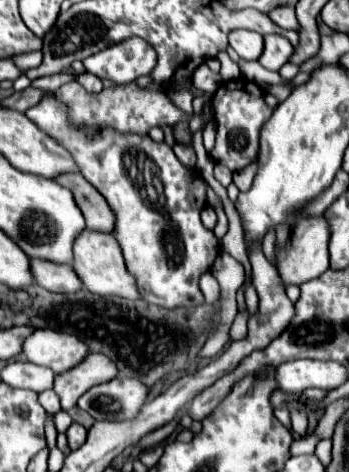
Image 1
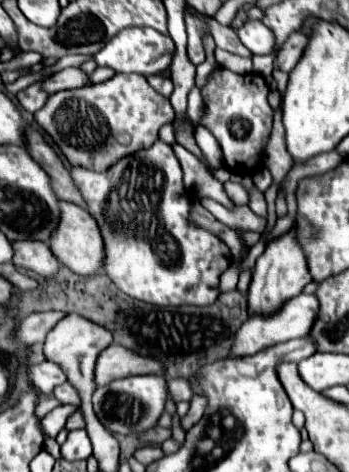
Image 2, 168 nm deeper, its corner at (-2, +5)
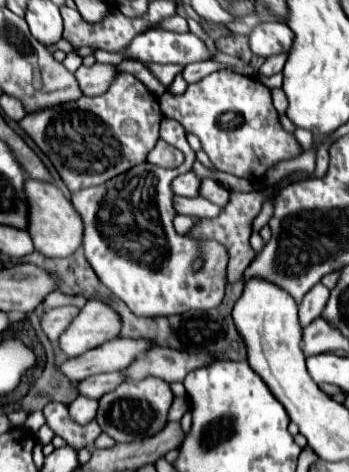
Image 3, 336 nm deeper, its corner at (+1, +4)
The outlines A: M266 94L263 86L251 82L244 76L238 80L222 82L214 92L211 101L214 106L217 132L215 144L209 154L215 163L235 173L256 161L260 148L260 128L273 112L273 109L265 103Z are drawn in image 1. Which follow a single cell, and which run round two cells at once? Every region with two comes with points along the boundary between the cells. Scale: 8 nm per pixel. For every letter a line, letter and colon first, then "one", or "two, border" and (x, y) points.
A: one

